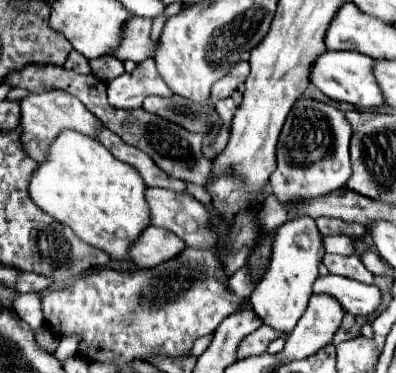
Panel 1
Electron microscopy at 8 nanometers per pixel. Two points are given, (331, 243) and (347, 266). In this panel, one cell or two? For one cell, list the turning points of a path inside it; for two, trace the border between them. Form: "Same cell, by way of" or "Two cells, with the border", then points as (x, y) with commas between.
Two cells, with the border (326, 253), (342, 254), (345, 256), (353, 255), (353, 252), (355, 252), (354, 239)

